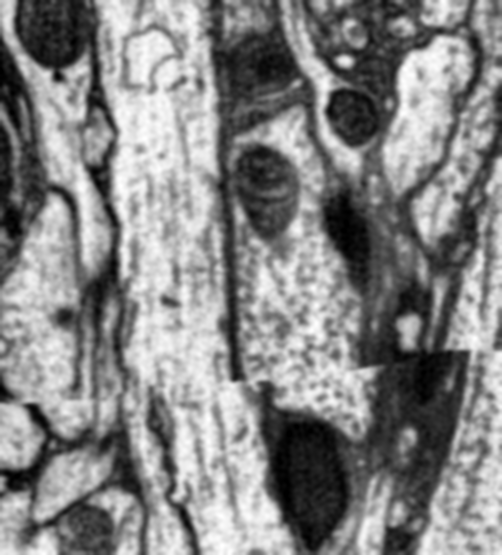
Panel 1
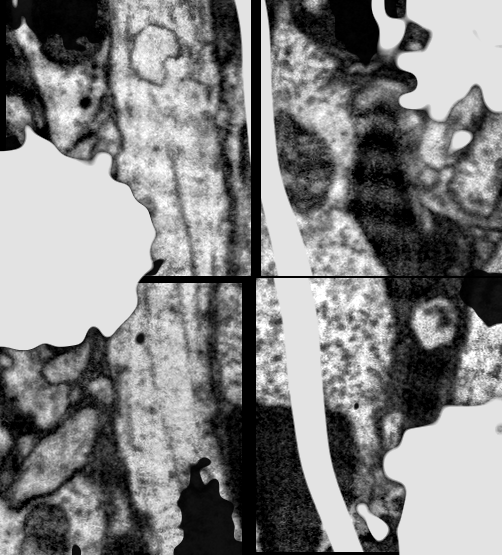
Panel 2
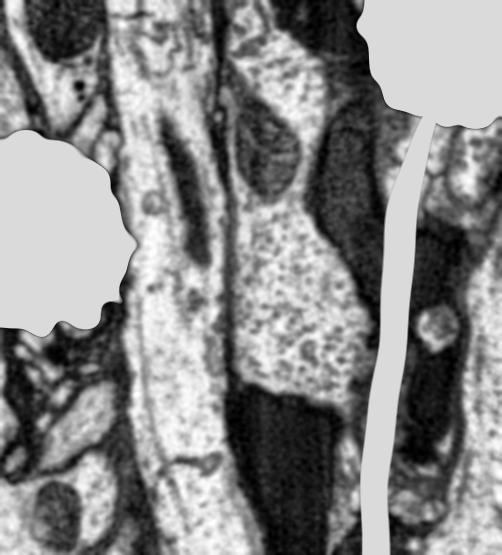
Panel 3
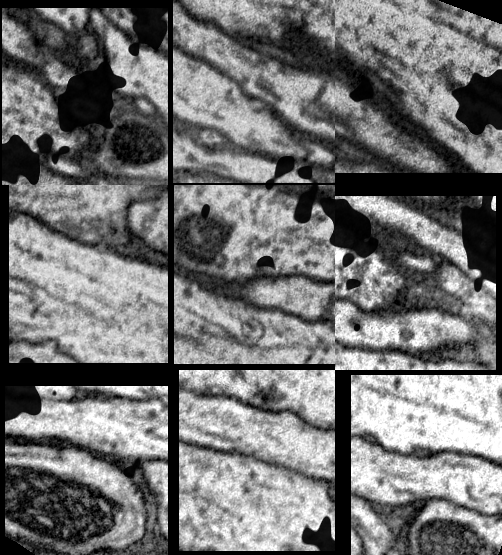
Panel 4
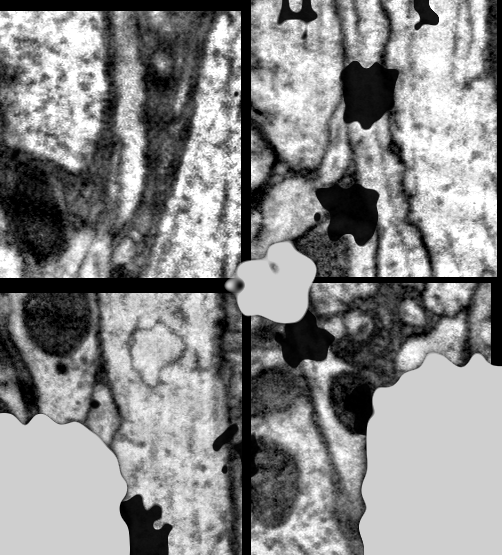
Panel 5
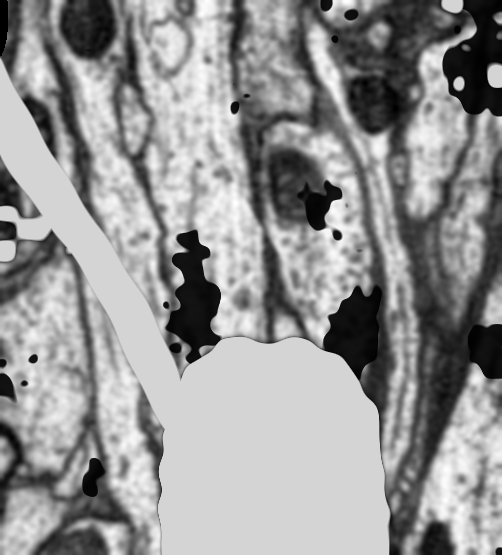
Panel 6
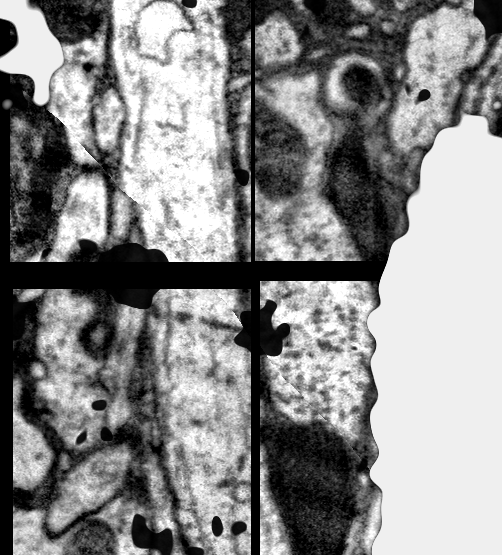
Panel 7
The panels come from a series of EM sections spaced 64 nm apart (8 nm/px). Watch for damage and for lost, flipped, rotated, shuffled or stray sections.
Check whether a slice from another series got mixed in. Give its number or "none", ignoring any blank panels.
none

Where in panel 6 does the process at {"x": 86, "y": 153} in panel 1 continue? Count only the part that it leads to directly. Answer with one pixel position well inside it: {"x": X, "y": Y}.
{"x": 135, "y": 120}

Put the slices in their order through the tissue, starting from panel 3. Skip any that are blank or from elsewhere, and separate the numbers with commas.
3, 2, 7, 1, 5, 6, 4

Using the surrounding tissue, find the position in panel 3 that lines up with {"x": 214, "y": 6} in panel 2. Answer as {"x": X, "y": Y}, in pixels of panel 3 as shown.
{"x": 219, "y": 0}

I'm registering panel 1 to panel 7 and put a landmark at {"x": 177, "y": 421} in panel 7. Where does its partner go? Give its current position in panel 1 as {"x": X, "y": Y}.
{"x": 169, "y": 401}

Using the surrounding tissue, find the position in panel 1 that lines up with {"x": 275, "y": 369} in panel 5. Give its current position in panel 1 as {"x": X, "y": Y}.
{"x": 273, "y": 87}

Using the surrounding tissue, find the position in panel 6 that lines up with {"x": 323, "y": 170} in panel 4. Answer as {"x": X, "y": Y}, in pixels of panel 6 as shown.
{"x": 407, "y": 287}

